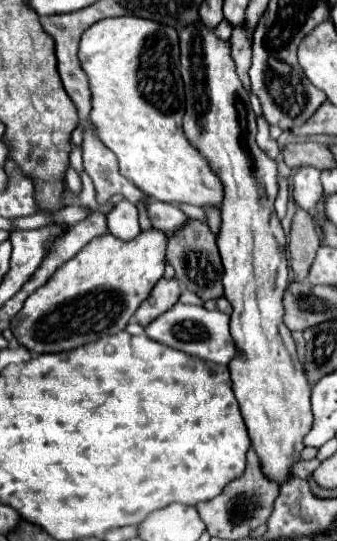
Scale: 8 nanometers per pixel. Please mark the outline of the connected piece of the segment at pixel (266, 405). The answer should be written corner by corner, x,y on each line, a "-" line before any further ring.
202,20
186,26
178,36
182,50
180,72
186,90
184,132
224,184
218,250
224,264
224,296
234,308
230,334
234,344
238,344
238,354
228,364
234,394
264,474
282,484
290,476
290,466
300,460
302,438
312,426
312,410
310,382
304,376
304,368
288,352
280,336
288,262
286,236
274,212
278,194
276,162
256,144
256,114
236,74
230,40
220,40

